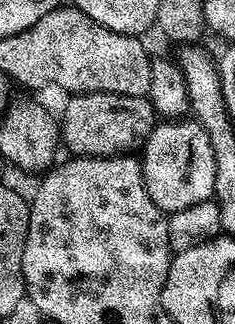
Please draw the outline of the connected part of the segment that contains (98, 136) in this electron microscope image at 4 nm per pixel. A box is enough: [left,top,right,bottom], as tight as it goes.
[59,93,155,157]

